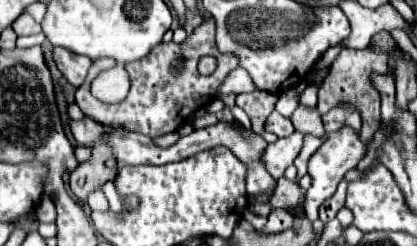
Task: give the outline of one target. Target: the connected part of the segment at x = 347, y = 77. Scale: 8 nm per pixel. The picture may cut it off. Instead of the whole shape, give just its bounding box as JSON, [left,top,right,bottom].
[317,32,395,142]

